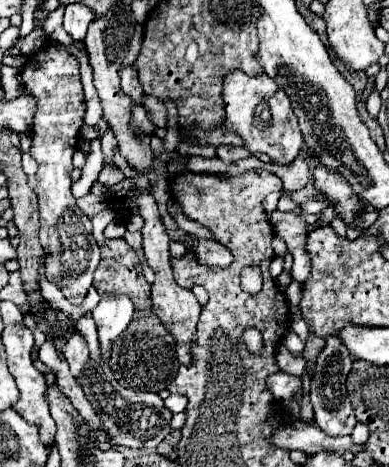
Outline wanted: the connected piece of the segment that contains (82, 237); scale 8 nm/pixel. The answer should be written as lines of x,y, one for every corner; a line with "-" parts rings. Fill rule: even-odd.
53,45
33,53
21,71
25,91
39,101
33,121
31,155
39,163
37,197
41,213
39,239
47,251
45,269
47,279
63,293
77,293
77,287
91,287
93,271
99,265
99,247
91,235
91,219
85,217
71,195
71,157
79,143
79,129
83,125
85,99
79,79
79,61
67,51
57,51

